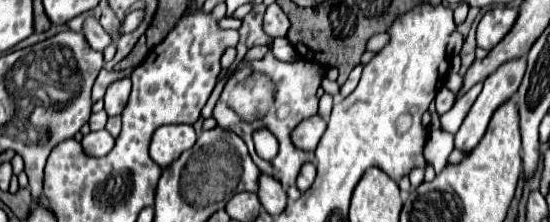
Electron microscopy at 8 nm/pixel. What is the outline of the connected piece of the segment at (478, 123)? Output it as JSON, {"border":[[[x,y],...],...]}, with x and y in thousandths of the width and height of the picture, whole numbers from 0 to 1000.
{"border":[[[933,266],[911,293],[904,329],[893,329],[882,356],[875,428],[860,464],[845,545],[838,554],[838,581],[827,599],[827,671],[838,671],[845,698],[853,698],[860,662],[867,662],[867,644],[882,608],[882,581],[900,491],[940,419],[951,329],[955,266]]]}

